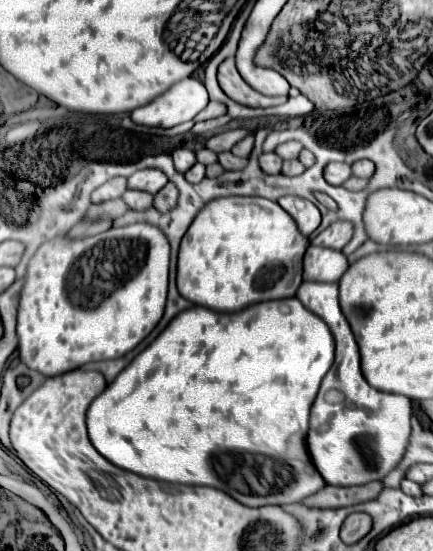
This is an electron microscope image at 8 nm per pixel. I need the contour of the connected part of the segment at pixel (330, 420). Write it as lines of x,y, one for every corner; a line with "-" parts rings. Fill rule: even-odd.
303,282
297,290
297,298
303,302
305,308
309,308
313,314
317,314
321,320
327,322
333,338
335,338
335,362
327,376
321,382
321,390
317,394
317,400
310,410
309,436
307,436
307,448
311,454
311,460
315,468
321,472
327,484
337,486
354,486
365,482
381,481
379,472
373,464
373,452
369,448
369,438
365,438
363,428
355,424
355,410
375,410
375,404
405,404
405,420
403,420
403,432
411,430
411,400
401,394
385,394
367,384
359,370
359,350
357,342
353,338
353,332
341,314
339,308
339,290
337,284
329,282

